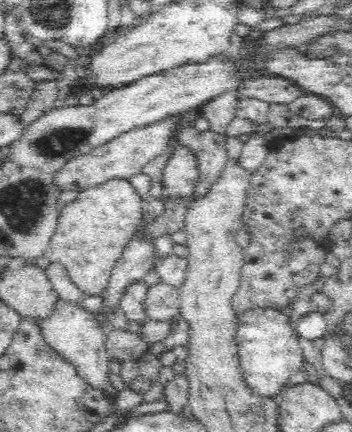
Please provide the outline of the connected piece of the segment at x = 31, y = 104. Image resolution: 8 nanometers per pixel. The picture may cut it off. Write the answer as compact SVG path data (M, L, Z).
M56 79L35 82L21 119L28 123L38 120L55 109L55 102L59 96L60 89Z

